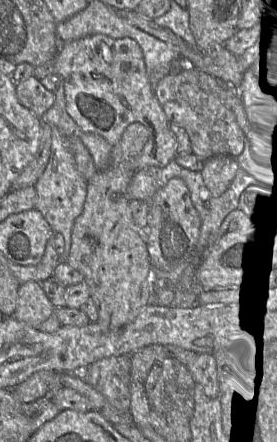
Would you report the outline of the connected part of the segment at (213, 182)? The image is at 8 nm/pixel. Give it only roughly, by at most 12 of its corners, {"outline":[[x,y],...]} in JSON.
{"outline":[[232,156],[205,160],[201,174],[211,195],[222,195],[239,168]]}

